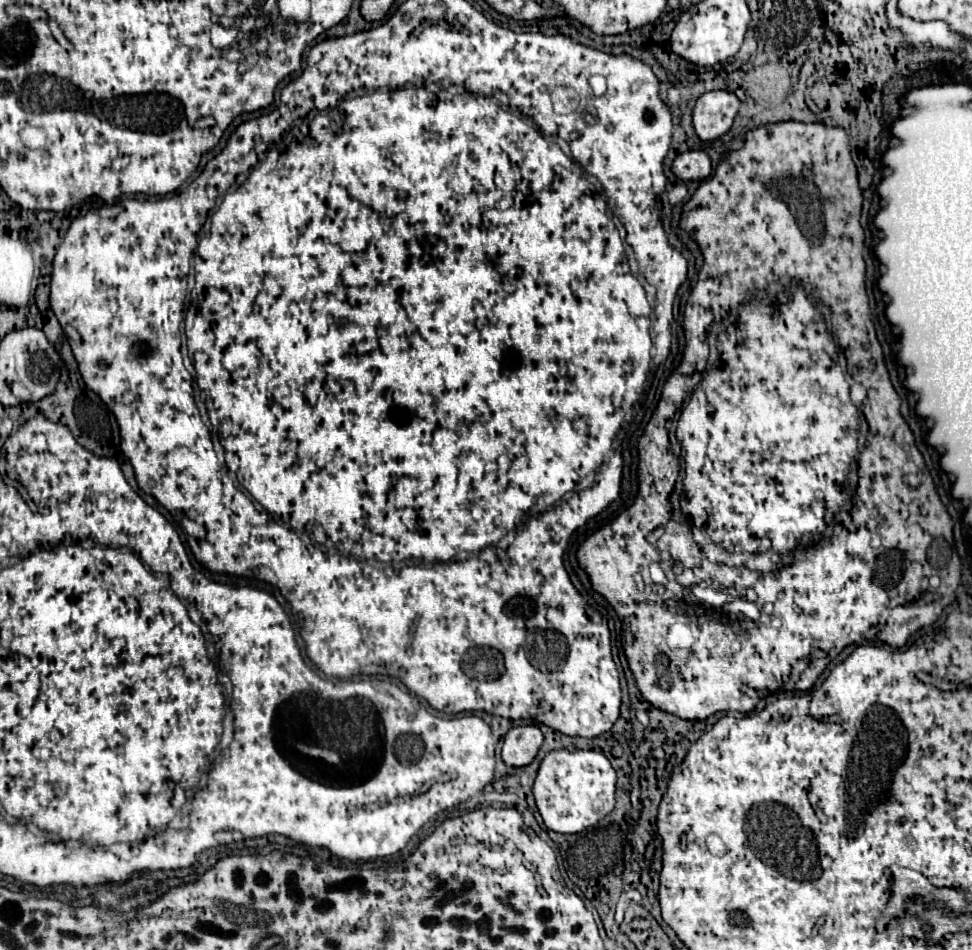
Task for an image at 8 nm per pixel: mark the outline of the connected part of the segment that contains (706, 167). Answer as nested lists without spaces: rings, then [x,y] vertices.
[[[702,150],[682,152],[672,162],[672,172],[680,180],[706,180],[712,172],[710,158]]]

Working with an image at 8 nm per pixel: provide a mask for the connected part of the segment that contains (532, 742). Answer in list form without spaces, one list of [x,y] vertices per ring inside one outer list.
[[[516,726],[504,736],[502,760],[506,766],[528,766],[542,746],[542,732],[538,726]]]

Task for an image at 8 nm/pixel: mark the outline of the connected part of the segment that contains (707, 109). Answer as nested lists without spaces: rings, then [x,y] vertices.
[[[716,90],[706,92],[696,100],[692,112],[694,132],[700,140],[716,140],[730,130],[734,116],[738,114],[740,102],[732,92]]]

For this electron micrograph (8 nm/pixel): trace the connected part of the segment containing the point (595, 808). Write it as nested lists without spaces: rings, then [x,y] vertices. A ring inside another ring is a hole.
[[[552,750],[540,762],[534,782],[534,798],[548,830],[560,834],[576,834],[594,826],[614,810],[616,772],[608,758],[596,750]]]

